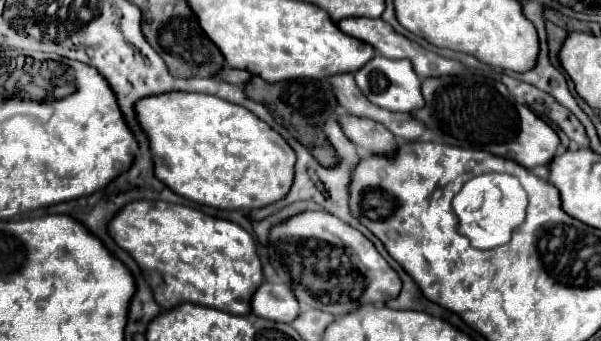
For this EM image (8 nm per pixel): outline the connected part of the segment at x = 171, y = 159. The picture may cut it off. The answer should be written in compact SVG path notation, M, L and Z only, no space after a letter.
M196 92L154 94L136 102L136 118L150 140L154 174L172 192L220 210L254 210L286 196L294 182L294 150L266 122L260 122L244 106Z

